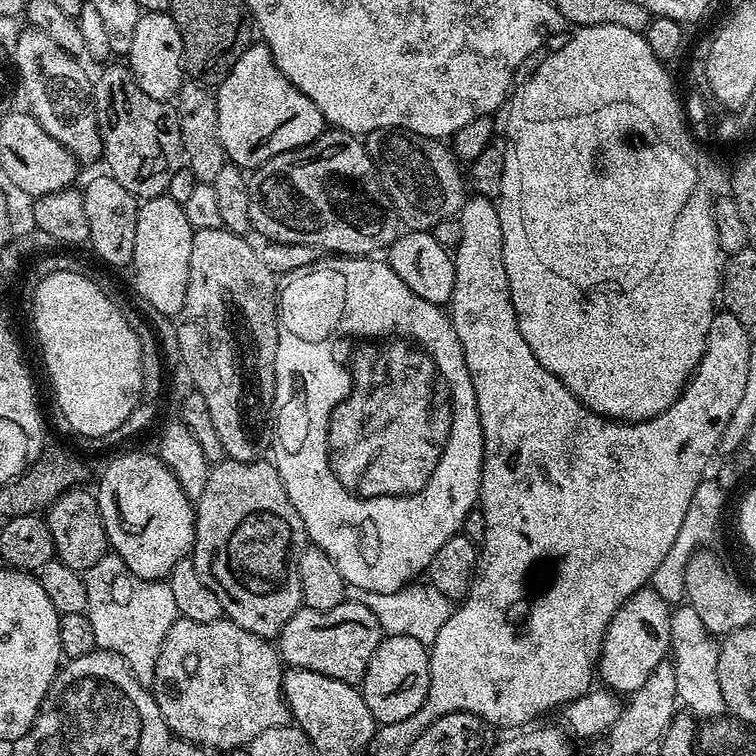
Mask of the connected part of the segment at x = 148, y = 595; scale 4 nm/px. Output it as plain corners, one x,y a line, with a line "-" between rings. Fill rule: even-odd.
109,554
83,573
88,599
87,615
94,628
97,649
118,654
141,684
152,684
162,642
178,613
174,593
164,580
143,580
134,575
122,557

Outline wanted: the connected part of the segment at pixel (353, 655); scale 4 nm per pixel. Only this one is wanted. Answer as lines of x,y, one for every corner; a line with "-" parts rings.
345,599
334,610
310,610
303,606
298,609
279,634
278,651
289,669
310,670
314,674
326,674
326,678
338,678
338,682
359,685
381,639
380,623
372,611

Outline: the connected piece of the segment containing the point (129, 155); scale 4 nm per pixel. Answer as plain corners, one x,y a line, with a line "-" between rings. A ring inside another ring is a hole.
123,63
108,68
100,77
95,77
91,85
92,105
96,108
96,121
100,127
102,138
103,163
108,163
107,175
113,176
130,194
141,201
152,200
156,196
163,196
170,186
170,178
178,174
178,170
185,163
184,143
182,142
182,130
178,122
178,114
175,107
169,101
150,98
142,86
132,76
132,69

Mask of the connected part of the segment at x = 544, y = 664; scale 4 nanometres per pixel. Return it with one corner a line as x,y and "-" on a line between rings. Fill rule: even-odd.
472,194
465,199
464,204
460,207
460,215
458,217
460,225
462,226
462,238
458,242
458,246
454,250
454,259
456,265
454,266
454,294
450,301
450,319
454,326
454,334
458,334
460,339
460,345
464,351
464,357
466,358
466,370
470,374
472,379
472,385
474,386
474,394
476,395
476,405
478,406
478,418
480,419
480,425
482,426
482,434
484,435
484,465
482,466
482,482
480,483
480,498
478,501
478,508
485,514
485,532
484,541
482,547
478,552
478,571
476,577
472,580
472,585
468,591
467,596
463,600
459,601
453,607
452,616
446,622
446,626
442,626
442,630
438,630
438,638
434,638
434,642
430,646
430,655
428,661
430,662
430,686
428,687
428,693
426,698
422,702
422,706
414,714
410,714
410,718
406,718
402,725
402,731
408,735
408,738
414,738
422,730
426,730
435,720
440,716
445,716
451,712
472,712
478,718
482,718
489,726
495,726
500,728
512,728
508,730
520,730
525,726
531,725
532,719
535,716
540,716
543,712
552,712
563,709
565,705
571,703
572,700
578,699
579,696
586,695
593,687
594,677
598,672
598,661
600,658
600,648
604,645
604,635
606,630
610,626
610,622
614,618
614,614
620,607
626,602
626,598
630,598
634,595
639,588
645,587
652,580
655,571
658,570
659,564
666,554
670,554
671,547
674,545
675,538
678,537
678,530
681,529
682,520
686,515
686,510
689,509
690,498
694,495
694,490
700,484
700,481
705,479
706,473
704,472
708,468
708,459
713,455
717,455
720,439
722,434
726,430
726,422
730,422
731,416
734,415
734,409
738,406
739,399
742,398
742,394
746,394
746,378
750,374
750,354
754,351
754,344
748,337
749,329
738,318
734,318
726,310
717,311
716,317
710,322
710,334
708,335
708,349
702,354
702,358
698,362
696,371
692,373
691,378
688,379
688,385
684,387
684,391
672,405
666,410
662,410
662,414
658,414
654,418
649,420
638,420
635,422
617,422
615,420
609,420
606,416
599,416
597,412
591,412
579,398
571,392
564,383
554,374
550,374
550,370
546,370
542,366
542,362
538,362
538,358
534,358
534,350
530,350
530,346
526,346
526,338
522,338
522,330
518,330
518,318
514,314
514,306
512,305
512,299
510,298
510,282
506,278
506,262
504,261
504,255
502,254
502,222
500,221
499,207
491,199
477,194

